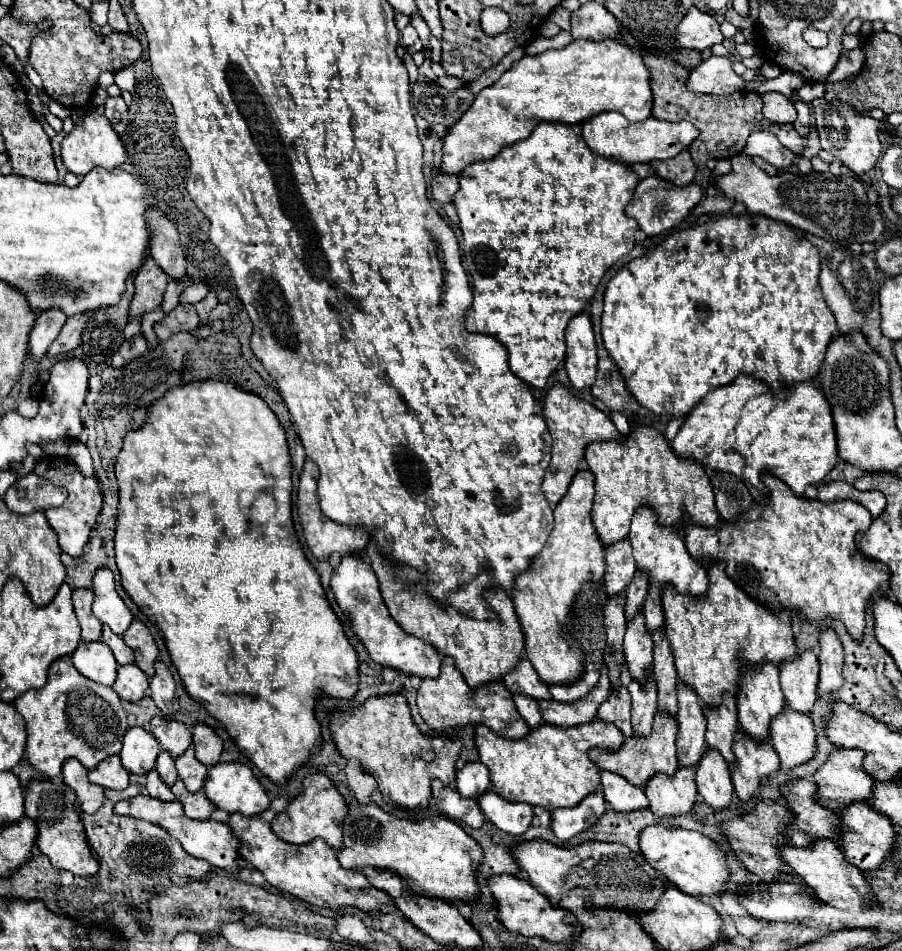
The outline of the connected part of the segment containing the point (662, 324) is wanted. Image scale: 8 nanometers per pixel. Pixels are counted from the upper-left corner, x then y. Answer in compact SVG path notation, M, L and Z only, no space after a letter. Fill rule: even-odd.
M720 216L720 218L700 224L700 226L676 230L670 236L666 236L650 254L644 254L628 264L624 264L616 272L616 276L608 282L606 292L604 292L604 314L602 314L604 346L610 354L610 358L620 368L632 396L648 410L652 410L656 414L668 414L668 416L688 414L710 390L730 384L738 374L750 374L750 376L766 382L770 388L812 380L812 378L816 378L816 374L822 366L830 338L834 338L838 332L834 314L822 296L818 276L820 276L818 248L814 248L814 244L810 244L806 240L804 232L800 232L784 222L766 218L766 216Z

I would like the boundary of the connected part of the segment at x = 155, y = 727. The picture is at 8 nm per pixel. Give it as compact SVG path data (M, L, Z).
M154 716L150 720L150 726L152 726L152 734L160 742L162 750L170 752L172 756L180 756L192 744L192 732L188 730L188 726L184 726L178 720Z

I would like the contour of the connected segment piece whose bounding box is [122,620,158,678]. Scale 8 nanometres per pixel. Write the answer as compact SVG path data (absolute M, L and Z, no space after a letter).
M134 620L130 624L130 628L124 632L124 642L134 650L134 656L136 656L136 666L148 674L148 678L154 676L154 660L158 658L158 646L150 634L150 630L140 622L140 620Z

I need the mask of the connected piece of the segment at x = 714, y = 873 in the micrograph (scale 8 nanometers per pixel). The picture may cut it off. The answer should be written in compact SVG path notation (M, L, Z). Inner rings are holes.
M650 826L642 830L638 844L646 862L654 870L660 870L668 878L668 882L676 884L684 894L690 894L702 902L708 902L720 896L724 882L728 878L726 856L708 836L702 836L700 832L694 832L694 830Z

